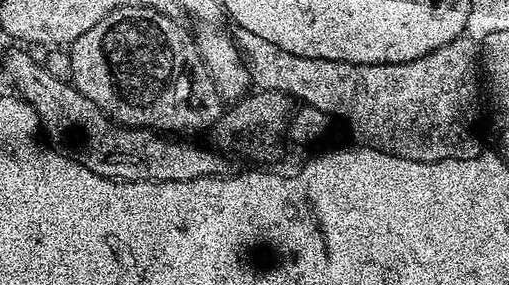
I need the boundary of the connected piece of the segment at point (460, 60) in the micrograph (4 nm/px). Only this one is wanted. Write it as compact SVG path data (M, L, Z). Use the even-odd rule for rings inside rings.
M238 30L235 35L237 48L241 50L245 66L249 68L249 78L254 88L262 91L278 91L289 96L298 104L314 107L323 113L333 116L334 120L346 123L355 134L361 135L360 142L375 147L395 157L409 158L417 162L443 162L446 159L475 158L483 151L481 145L481 99L477 96L477 79L479 83L479 43L478 40L462 37L443 45L443 49L435 49L427 53L427 57L419 57L406 63L344 63L343 61L327 61L315 57L299 57L295 53L287 53L287 49L279 49L279 45L271 45L271 41L263 41L263 37L255 37L255 33Z

